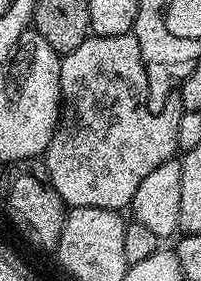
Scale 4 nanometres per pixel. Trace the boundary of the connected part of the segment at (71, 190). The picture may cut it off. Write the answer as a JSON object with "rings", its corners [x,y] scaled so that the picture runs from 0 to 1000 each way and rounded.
{"rings":[[[463,121],[353,189],[303,206],[303,413],[284,423],[284,466],[254,484],[214,573],[254,626],[274,683],[328,737],[532,740],[617,751],[657,722],[692,651],[766,598],[886,544],[881,488],[905,413],[896,331],[861,338],[801,377],[786,406],[756,406],[721,367],[741,335],[741,263],[692,142],[667,121],[612,128],[493,128]]]}

